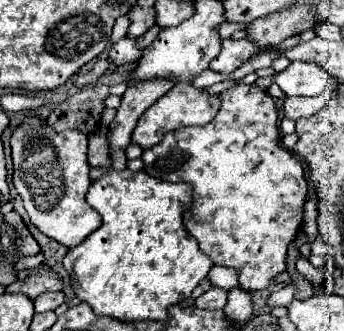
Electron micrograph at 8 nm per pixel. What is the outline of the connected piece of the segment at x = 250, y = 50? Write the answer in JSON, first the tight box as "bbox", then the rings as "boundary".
{"bbox":[209,38,265,74],"boundary":[[[227,38],[223,40],[223,48],[221,48],[221,54],[209,64],[211,70],[215,72],[223,72],[223,74],[229,74],[233,70],[237,70],[245,60],[253,58],[255,54],[263,52],[265,48],[259,46],[259,44],[253,44],[251,40],[233,40],[233,38]]]}

